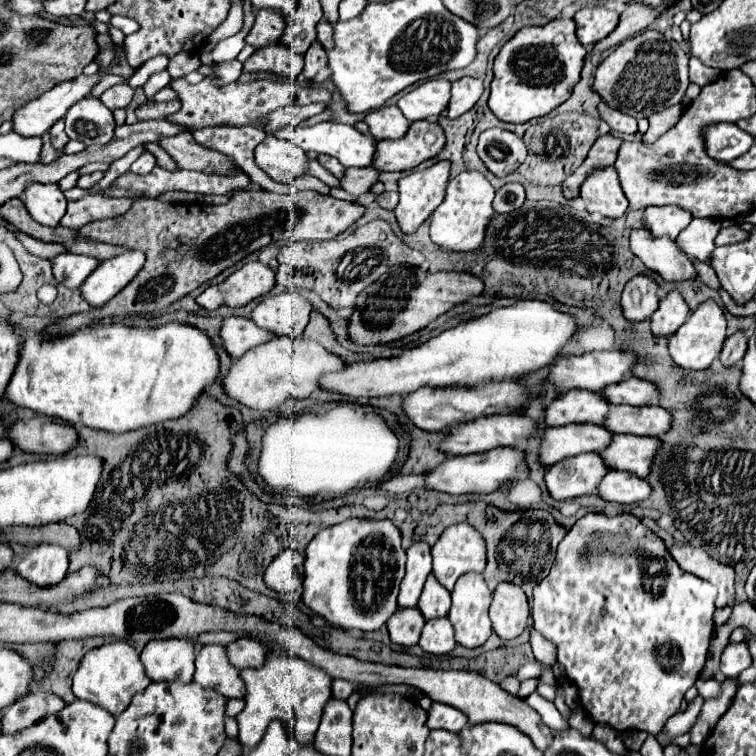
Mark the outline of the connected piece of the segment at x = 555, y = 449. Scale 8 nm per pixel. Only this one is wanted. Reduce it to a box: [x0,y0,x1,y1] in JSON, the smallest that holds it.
[539,424,609,466]

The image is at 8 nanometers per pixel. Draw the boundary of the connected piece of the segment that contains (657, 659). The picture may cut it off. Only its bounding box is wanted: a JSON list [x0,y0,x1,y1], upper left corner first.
[531,514,717,732]

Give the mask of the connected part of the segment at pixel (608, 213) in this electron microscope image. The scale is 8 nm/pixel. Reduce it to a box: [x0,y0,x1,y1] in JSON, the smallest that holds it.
[581,166,627,218]

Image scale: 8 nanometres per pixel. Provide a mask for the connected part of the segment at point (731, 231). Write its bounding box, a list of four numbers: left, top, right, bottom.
[715,224,747,246]

